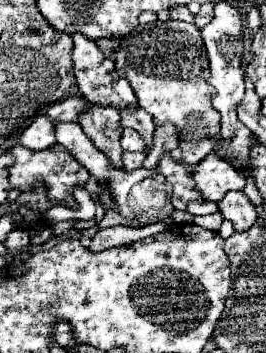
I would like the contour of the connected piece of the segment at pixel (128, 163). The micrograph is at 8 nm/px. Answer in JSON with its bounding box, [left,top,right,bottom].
[123,152,145,170]

